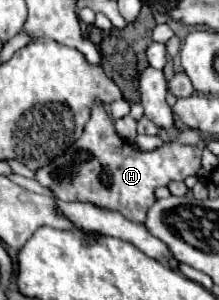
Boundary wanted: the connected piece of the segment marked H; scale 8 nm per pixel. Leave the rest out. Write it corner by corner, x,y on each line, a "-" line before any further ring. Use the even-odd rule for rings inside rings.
96,105
82,137
48,167
36,171
36,181
52,189
54,197
62,201
88,201
102,209
120,211
126,219
144,223
146,213
156,201
154,191
168,185
170,181
184,181
190,175
196,175
200,167
202,149
198,145
180,145
164,143
164,147
154,151
136,151
130,143
118,137
114,121
104,111
102,105

